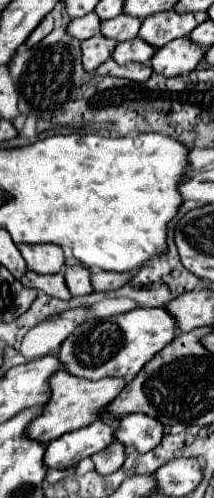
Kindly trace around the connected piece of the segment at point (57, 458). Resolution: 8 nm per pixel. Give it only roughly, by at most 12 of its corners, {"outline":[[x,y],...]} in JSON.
{"outline":[[94,422],[48,442],[48,468],[74,468],[114,442]]}

